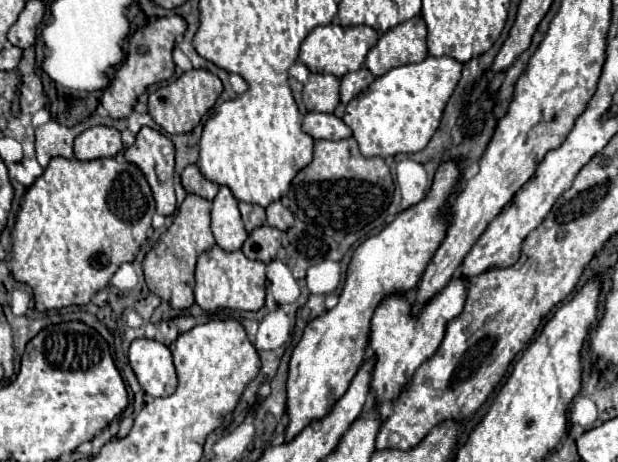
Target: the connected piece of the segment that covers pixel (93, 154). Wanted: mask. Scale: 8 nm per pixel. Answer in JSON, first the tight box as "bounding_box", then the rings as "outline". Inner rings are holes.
{"bounding_box":[75,127,123,161],"outline":[[[91,127],[75,139],[75,157],[81,161],[93,161],[103,157],[115,157],[123,149],[121,133],[113,127]]]}

